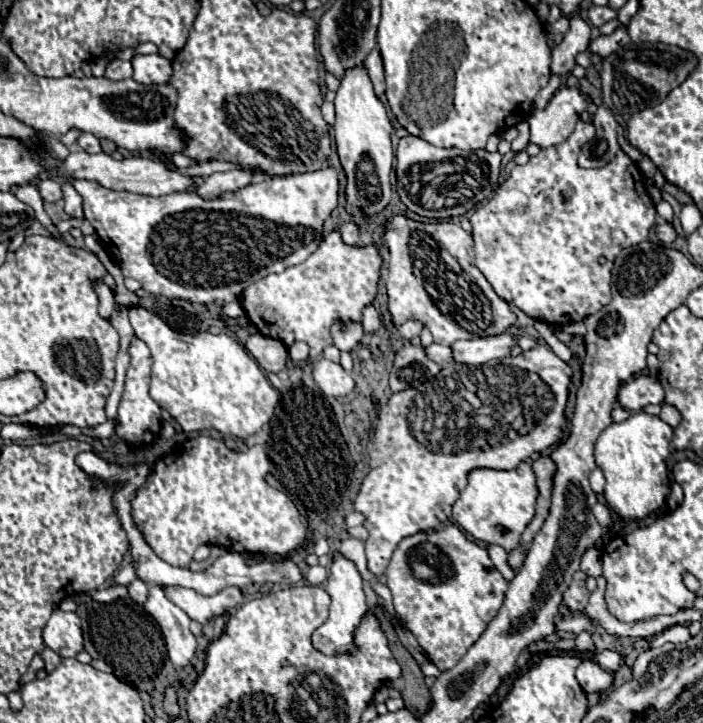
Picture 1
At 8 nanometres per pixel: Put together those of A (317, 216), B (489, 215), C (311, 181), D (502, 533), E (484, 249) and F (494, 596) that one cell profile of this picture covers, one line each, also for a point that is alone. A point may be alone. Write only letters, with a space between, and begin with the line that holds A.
A C
B E
D
F

